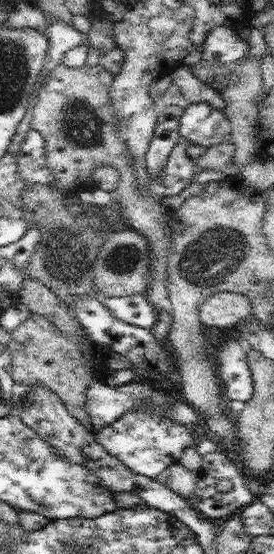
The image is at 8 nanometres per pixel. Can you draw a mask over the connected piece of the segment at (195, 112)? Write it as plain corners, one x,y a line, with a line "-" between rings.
205,101
198,103
190,103
190,105
183,110
179,121
179,132
181,140
188,140
191,144
202,145
207,149
210,146
230,140
231,137
231,123
226,113
220,111
218,107
212,106

